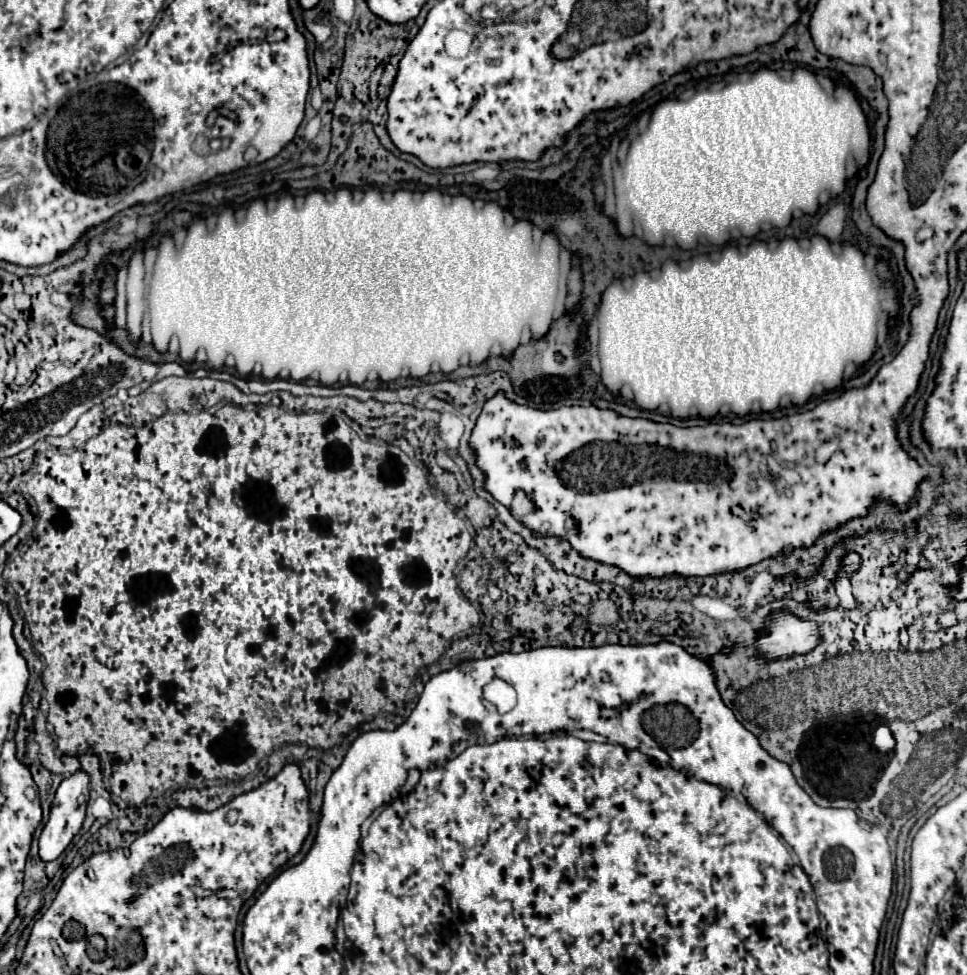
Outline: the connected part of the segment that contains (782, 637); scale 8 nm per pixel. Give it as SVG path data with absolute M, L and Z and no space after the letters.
M777 612L767 618L767 634L759 638L759 652L767 658L787 658L805 654L817 646L819 636L813 622Z

